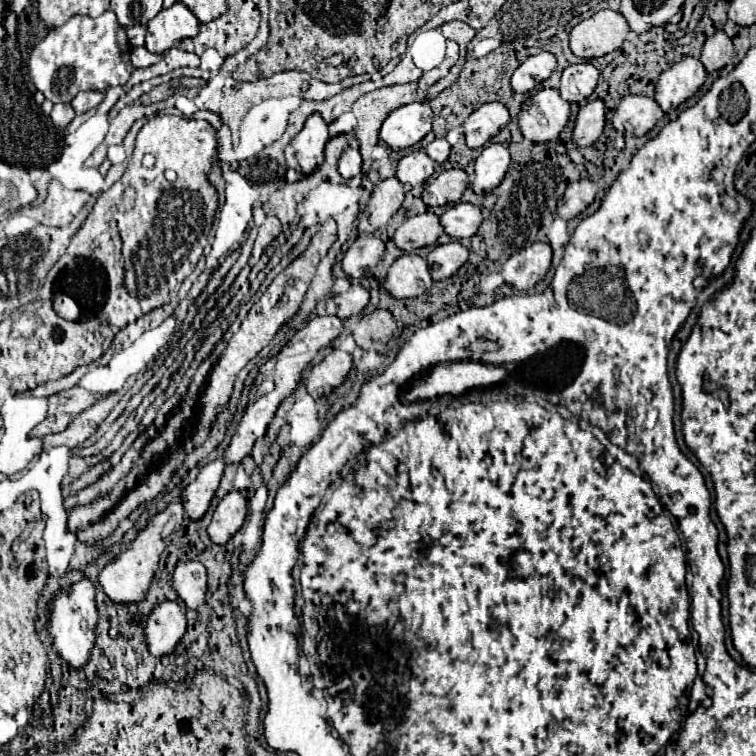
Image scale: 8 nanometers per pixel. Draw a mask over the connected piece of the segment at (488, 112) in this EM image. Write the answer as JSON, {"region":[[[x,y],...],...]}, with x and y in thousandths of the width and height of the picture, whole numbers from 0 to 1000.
{"region":[[[663,135],[639,138],[612,164],[618,193],[620,196],[642,193],[671,161],[673,161],[673,148]]]}

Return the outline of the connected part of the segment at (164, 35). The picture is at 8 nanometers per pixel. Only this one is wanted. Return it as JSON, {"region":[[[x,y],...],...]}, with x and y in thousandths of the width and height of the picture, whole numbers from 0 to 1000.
{"region":[[[231,3],[226,11],[213,13],[197,32],[194,32],[194,50],[192,61],[197,69],[218,69],[229,63],[247,48],[258,48],[263,40],[263,26],[258,19],[242,5]]]}

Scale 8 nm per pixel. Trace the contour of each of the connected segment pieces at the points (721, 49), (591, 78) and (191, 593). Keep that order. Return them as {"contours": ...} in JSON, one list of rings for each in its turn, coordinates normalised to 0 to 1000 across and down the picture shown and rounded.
{"contours":[[[[956,40],[938,48],[933,53],[930,63],[927,63],[925,79],[930,82],[935,95],[943,95],[943,93],[951,93],[951,90],[962,87],[970,79],[970,56],[967,56],[967,50]]],[[[782,82],[753,85],[742,101],[742,130],[750,135],[769,135],[779,130],[790,114],[792,93]]],[[[237,743],[226,762],[229,778],[247,804],[261,804],[271,794],[274,759],[263,743]]]]}

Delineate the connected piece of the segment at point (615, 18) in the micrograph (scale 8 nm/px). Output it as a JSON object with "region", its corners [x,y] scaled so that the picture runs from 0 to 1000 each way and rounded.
{"region":[[[795,13],[755,40],[753,61],[763,77],[779,79],[821,63],[832,34],[813,13]]]}

